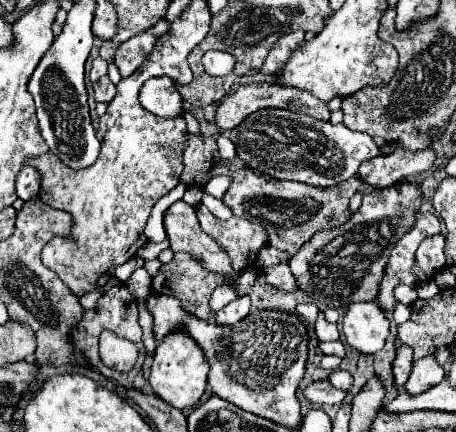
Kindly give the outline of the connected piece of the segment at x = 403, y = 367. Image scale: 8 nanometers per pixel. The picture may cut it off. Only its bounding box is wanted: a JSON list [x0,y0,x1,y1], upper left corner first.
[393,345,413,387]

